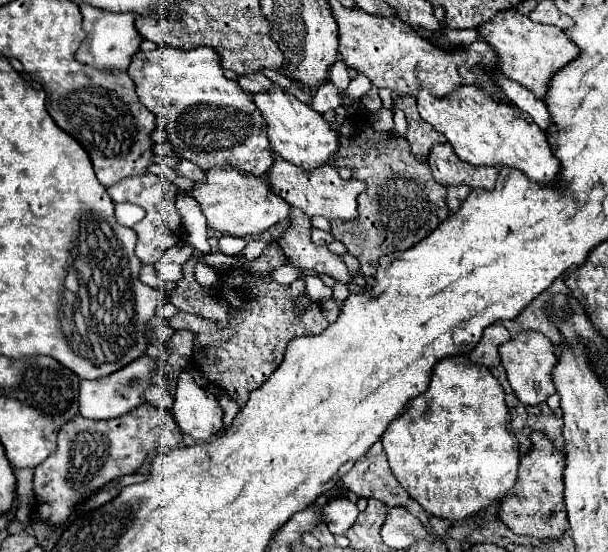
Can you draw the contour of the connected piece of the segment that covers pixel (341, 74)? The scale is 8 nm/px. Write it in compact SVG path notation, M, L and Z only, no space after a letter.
M341 57L331 65L331 81L333 81L333 83L337 85L337 89L341 89L341 91L345 91L347 85L349 85L349 81L351 81L349 69L347 69L347 65L341 61Z

